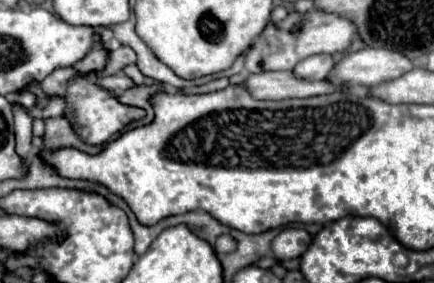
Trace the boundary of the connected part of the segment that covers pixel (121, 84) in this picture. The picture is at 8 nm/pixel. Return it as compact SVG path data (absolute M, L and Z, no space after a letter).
M104 77L104 79L100 79L98 85L100 85L104 91L122 91L122 89L132 87L134 83L132 83L130 77Z

